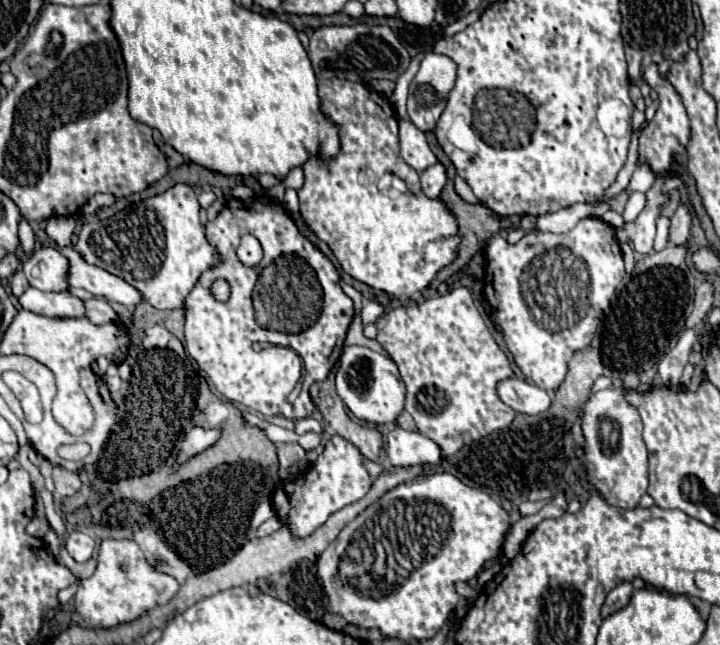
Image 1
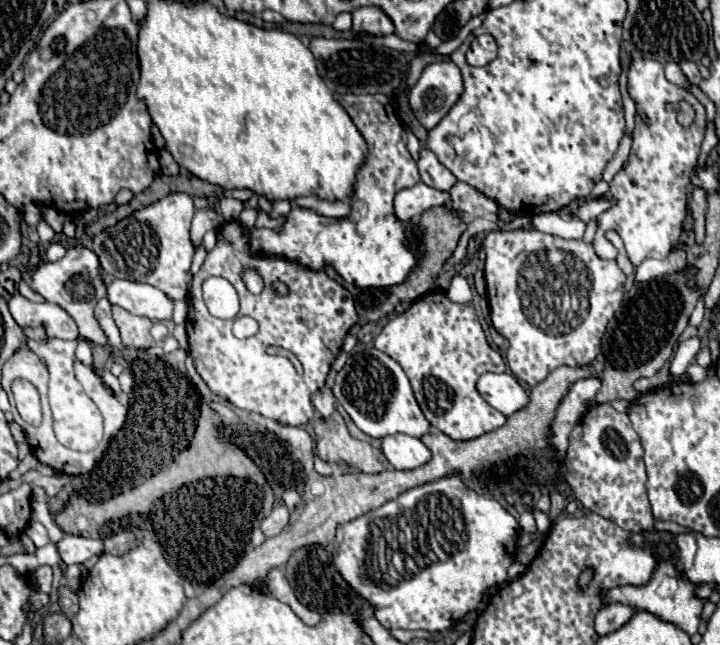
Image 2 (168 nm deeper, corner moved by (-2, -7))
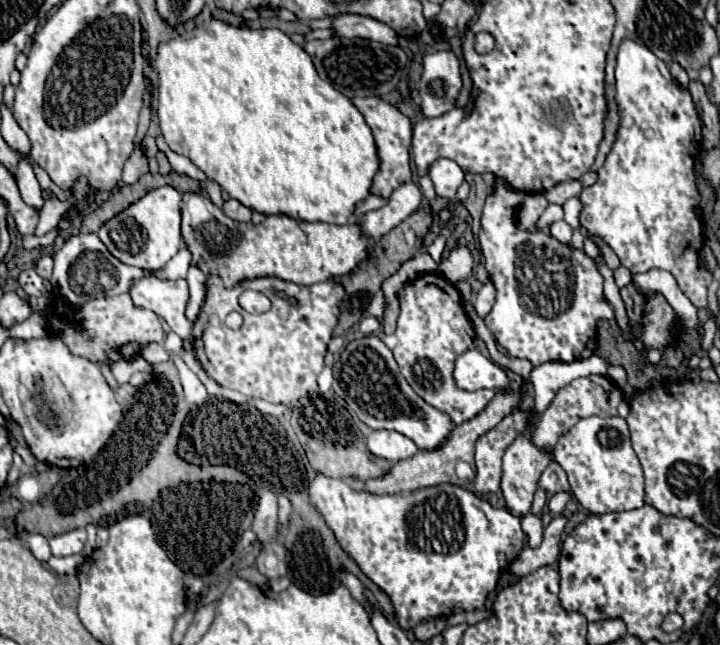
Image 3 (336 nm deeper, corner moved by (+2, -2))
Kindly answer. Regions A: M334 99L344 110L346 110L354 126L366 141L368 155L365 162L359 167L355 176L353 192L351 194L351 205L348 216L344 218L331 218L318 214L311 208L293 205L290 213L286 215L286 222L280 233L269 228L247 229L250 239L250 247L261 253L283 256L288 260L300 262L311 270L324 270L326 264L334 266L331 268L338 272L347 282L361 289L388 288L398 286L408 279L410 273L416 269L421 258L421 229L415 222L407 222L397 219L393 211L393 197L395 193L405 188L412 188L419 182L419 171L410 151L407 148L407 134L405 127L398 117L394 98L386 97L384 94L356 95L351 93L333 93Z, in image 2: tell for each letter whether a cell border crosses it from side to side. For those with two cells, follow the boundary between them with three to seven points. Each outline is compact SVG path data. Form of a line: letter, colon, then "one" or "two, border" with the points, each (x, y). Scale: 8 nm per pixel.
A: one

